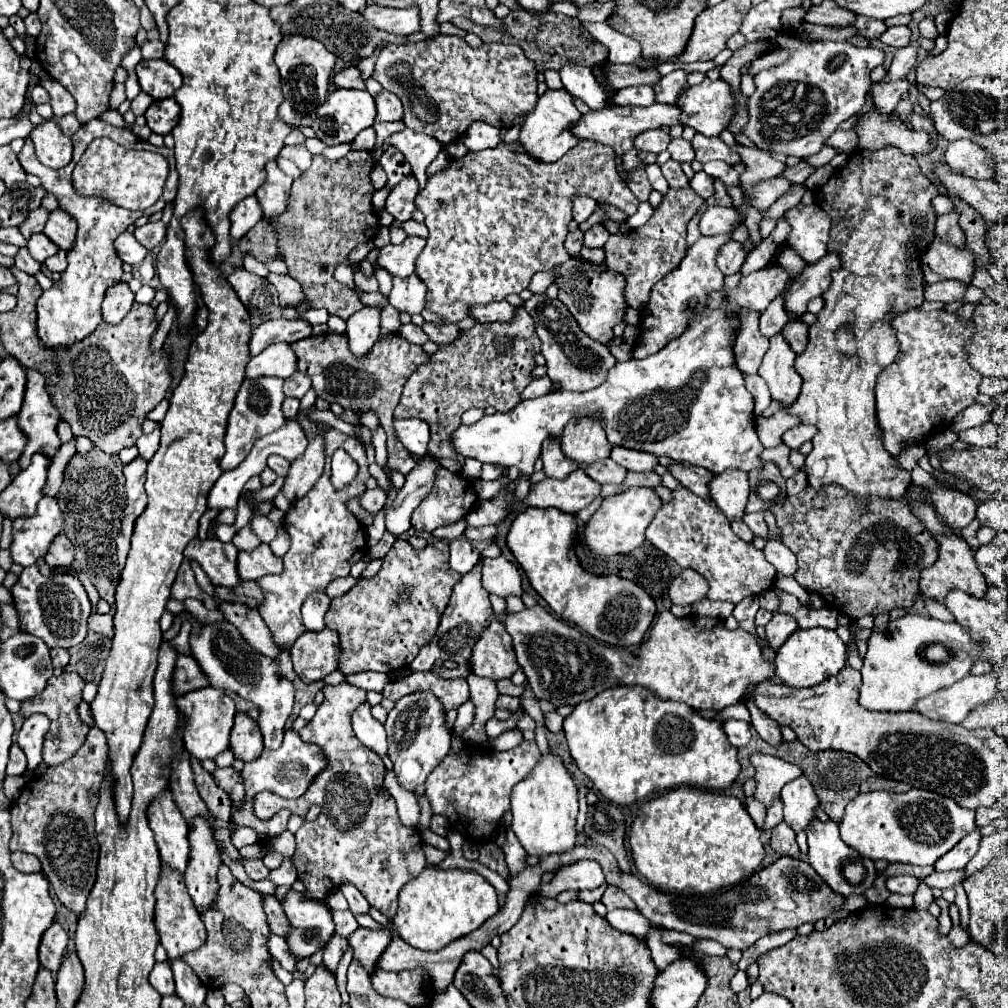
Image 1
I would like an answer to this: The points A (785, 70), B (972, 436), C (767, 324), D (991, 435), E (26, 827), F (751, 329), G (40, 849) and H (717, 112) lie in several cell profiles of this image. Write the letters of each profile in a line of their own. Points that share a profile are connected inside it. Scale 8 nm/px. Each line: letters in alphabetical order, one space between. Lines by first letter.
A
B D
C
E G
F
H

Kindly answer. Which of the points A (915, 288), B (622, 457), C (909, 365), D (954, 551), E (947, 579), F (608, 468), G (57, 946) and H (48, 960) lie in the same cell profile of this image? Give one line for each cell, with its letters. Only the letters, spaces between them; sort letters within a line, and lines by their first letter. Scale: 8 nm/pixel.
A
B
C
D E
F
G H

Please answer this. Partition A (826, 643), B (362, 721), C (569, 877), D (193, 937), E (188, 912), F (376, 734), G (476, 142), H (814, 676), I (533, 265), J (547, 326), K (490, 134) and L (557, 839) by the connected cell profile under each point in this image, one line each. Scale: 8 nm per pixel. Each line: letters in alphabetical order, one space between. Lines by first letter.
A H
B F
C
D E
G K
I
J
L

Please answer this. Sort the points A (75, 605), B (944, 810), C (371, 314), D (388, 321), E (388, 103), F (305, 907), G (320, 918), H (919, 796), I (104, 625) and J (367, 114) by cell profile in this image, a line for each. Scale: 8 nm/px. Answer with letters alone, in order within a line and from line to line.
A
B H
C
D
E
F G
I
J

